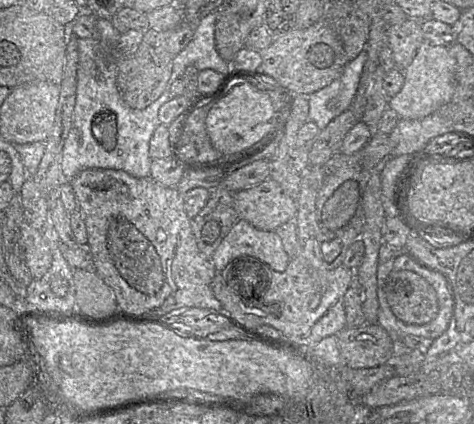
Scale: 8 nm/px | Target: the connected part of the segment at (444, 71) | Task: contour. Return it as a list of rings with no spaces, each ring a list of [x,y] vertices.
[[[424,41],[412,63],[404,71],[405,81],[402,89],[394,97],[388,99],[388,108],[394,110],[400,119],[407,120],[418,120],[432,114],[451,100],[456,88],[455,73],[456,60],[449,54],[448,47],[432,45]]]

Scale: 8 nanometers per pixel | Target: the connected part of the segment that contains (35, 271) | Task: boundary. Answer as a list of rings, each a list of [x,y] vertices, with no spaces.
[[[25,219],[19,225],[21,250],[32,279],[40,279],[51,267],[52,255],[42,230],[32,227]]]

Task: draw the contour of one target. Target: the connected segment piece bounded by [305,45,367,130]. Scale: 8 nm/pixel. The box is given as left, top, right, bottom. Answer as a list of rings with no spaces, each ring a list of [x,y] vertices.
[[[364,45],[364,50],[362,50],[355,59],[347,62],[338,79],[334,80],[328,86],[305,96],[309,102],[308,119],[313,121],[318,126],[319,130],[323,130],[334,118],[350,108],[350,105],[356,95],[366,60],[367,54]]]

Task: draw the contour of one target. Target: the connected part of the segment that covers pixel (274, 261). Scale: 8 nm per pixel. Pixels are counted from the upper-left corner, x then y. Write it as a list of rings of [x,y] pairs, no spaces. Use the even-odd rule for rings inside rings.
[[[240,219],[232,227],[211,260],[215,270],[221,272],[239,256],[258,258],[279,273],[286,270],[291,260],[275,231],[260,230],[244,219]]]

